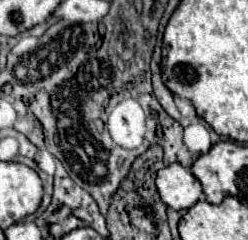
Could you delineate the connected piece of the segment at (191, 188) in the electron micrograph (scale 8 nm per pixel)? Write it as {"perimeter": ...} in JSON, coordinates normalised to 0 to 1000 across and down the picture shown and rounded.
{"perimeter":[[[722,679],[641,704],[625,763],[633,763],[649,829],[690,871],[762,871],[819,813],[819,779],[810,779],[802,746],[770,721],[770,704],[722,688]]]}

